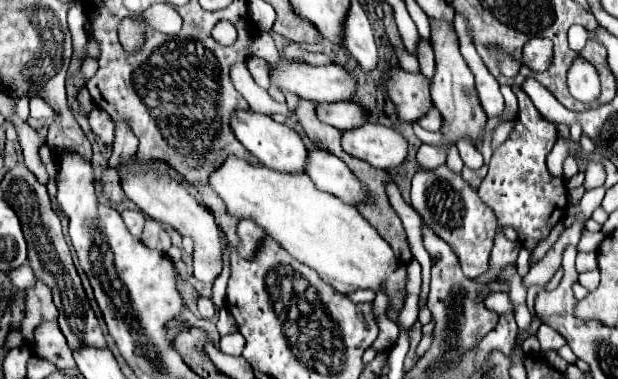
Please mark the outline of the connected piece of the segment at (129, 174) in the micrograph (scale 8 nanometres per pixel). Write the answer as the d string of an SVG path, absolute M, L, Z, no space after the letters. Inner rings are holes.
M126 164L118 168L118 174L122 178L122 190L146 216L170 224L182 236L194 238L194 276L202 282L214 282L222 272L222 248L212 212L200 206L180 180L150 164Z

